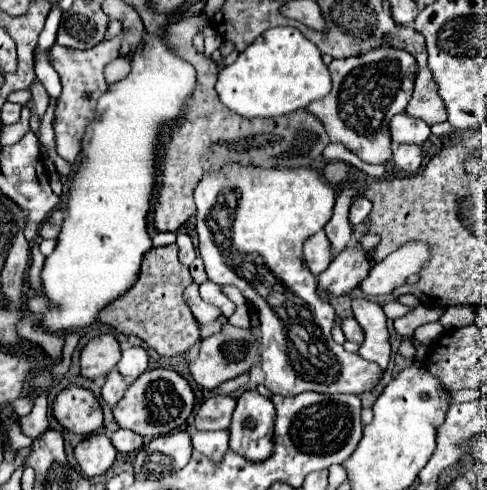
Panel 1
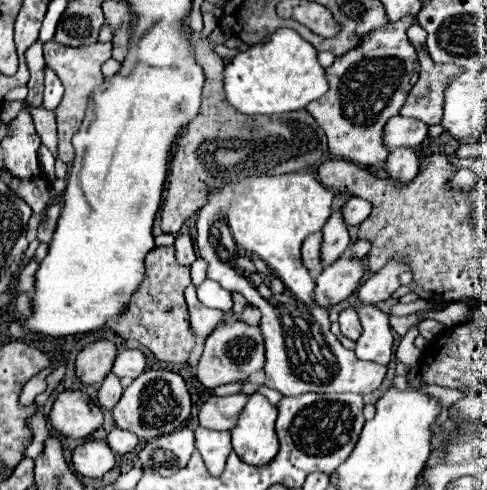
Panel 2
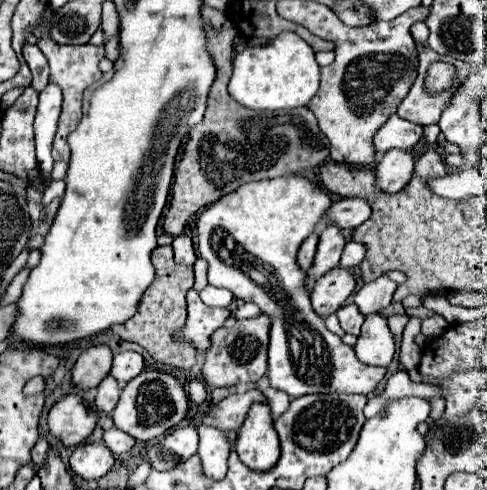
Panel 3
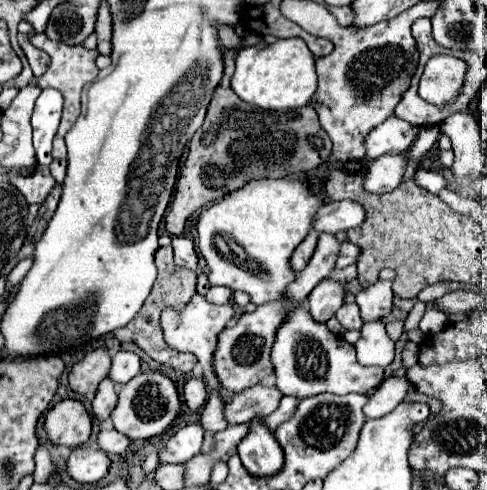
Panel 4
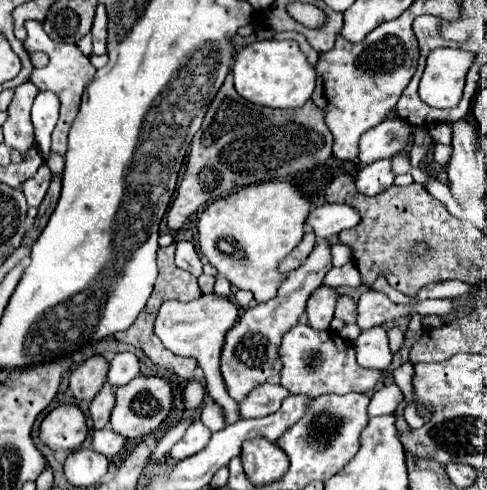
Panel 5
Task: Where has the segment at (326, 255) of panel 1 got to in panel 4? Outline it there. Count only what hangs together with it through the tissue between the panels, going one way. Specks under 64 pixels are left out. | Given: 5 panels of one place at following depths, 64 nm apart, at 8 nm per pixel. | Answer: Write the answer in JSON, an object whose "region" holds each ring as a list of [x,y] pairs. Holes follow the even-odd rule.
{"region":[[[310,230],[310,234],[302,240],[302,244],[296,248],[296,252],[292,254],[292,268],[296,272],[302,272],[308,264],[308,260],[312,258],[314,254],[314,248],[316,248],[316,242],[318,242],[318,232],[316,230]]]}

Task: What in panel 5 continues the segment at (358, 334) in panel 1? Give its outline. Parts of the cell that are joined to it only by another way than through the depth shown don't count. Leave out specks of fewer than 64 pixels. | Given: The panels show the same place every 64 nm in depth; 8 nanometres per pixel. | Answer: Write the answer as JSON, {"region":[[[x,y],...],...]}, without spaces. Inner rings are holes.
{"region":[[[340,296],[336,318],[340,318],[344,324],[356,324],[356,302],[350,296]]]}

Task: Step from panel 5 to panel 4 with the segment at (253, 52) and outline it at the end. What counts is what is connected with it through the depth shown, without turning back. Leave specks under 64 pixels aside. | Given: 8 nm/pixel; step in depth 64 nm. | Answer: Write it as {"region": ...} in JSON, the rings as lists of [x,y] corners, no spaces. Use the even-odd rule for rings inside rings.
{"region":[[[302,38],[276,40],[268,46],[242,48],[236,54],[236,72],[230,82],[236,96],[264,110],[292,110],[310,102],[316,92],[314,54]]]}

